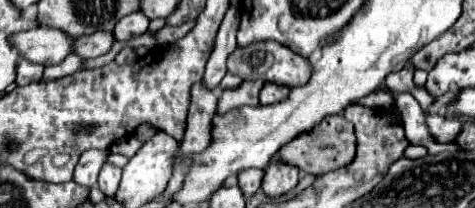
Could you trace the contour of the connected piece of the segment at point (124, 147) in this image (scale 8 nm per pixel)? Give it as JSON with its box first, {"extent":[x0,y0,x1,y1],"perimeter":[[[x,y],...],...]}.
{"extent":[111,136,141,158],"perimeter":[[[125,136],[117,144],[111,146],[111,152],[117,152],[117,154],[123,154],[123,156],[131,158],[139,148],[141,148],[141,142],[135,136]]]}

